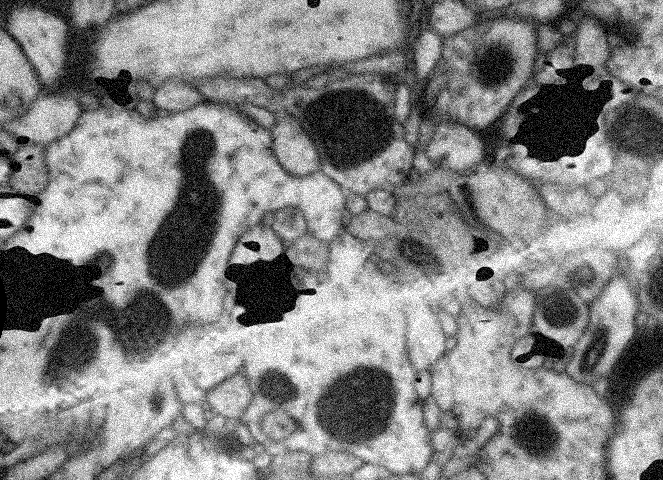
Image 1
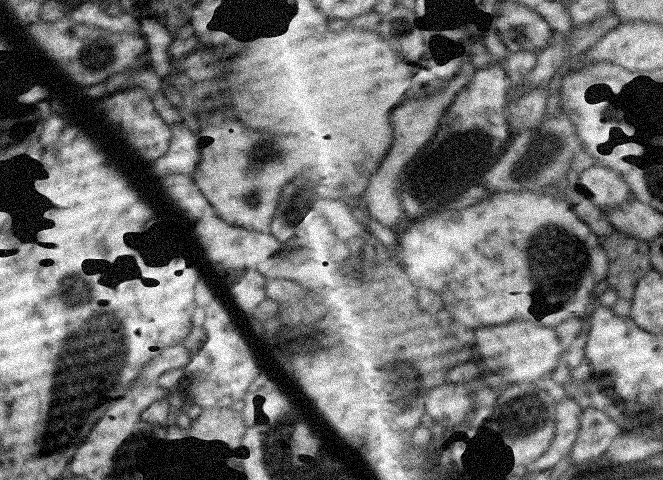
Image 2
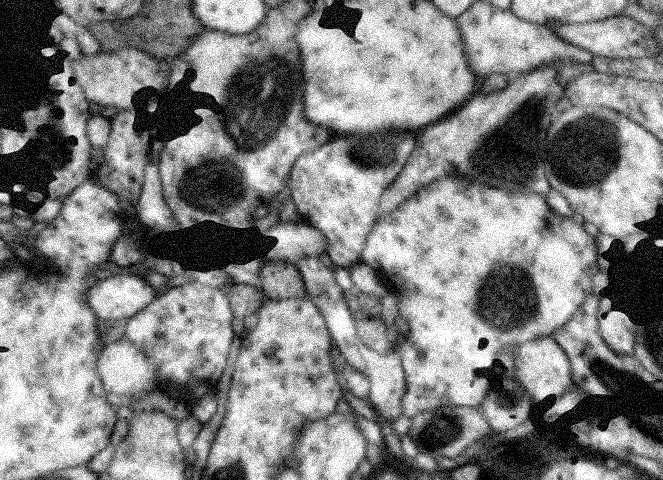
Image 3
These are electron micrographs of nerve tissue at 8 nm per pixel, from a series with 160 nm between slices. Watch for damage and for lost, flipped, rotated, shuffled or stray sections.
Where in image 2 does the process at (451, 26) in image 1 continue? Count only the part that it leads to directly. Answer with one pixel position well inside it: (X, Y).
(414, 121)

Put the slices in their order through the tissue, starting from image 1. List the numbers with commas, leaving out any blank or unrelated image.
1, 2, 3

